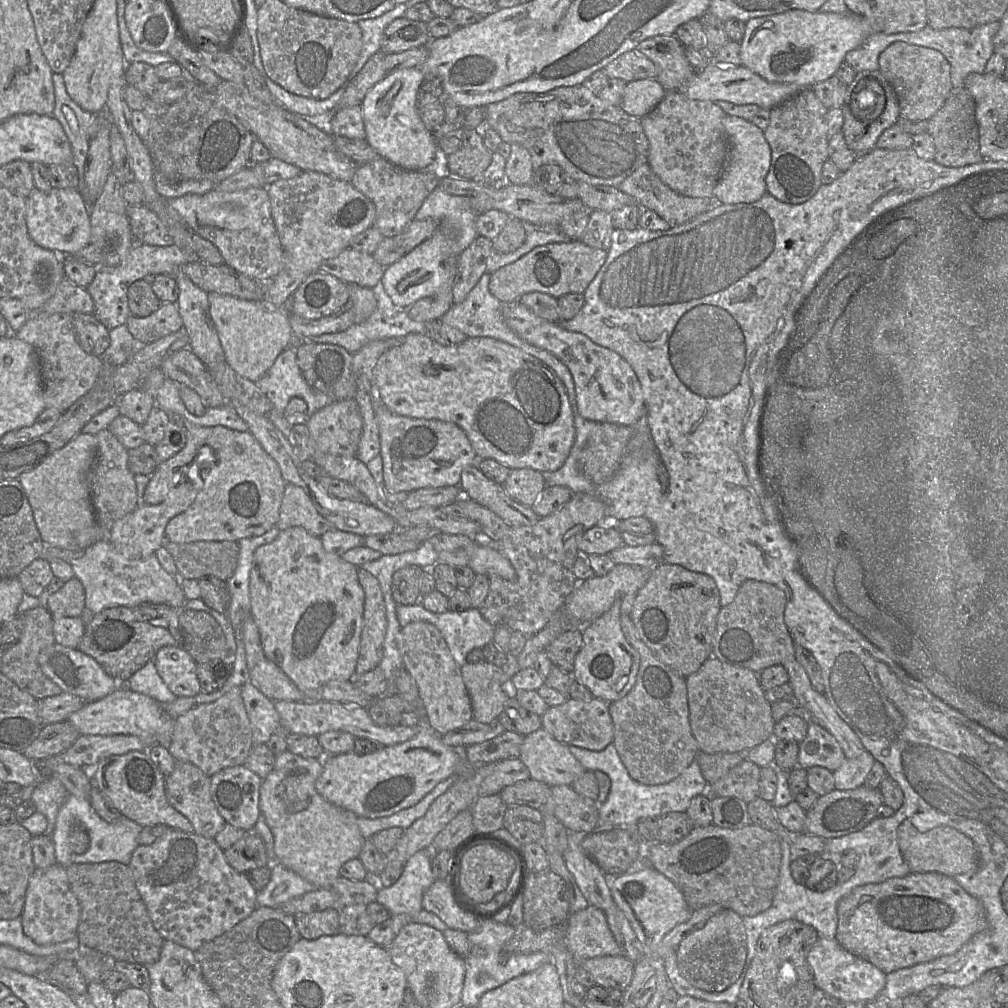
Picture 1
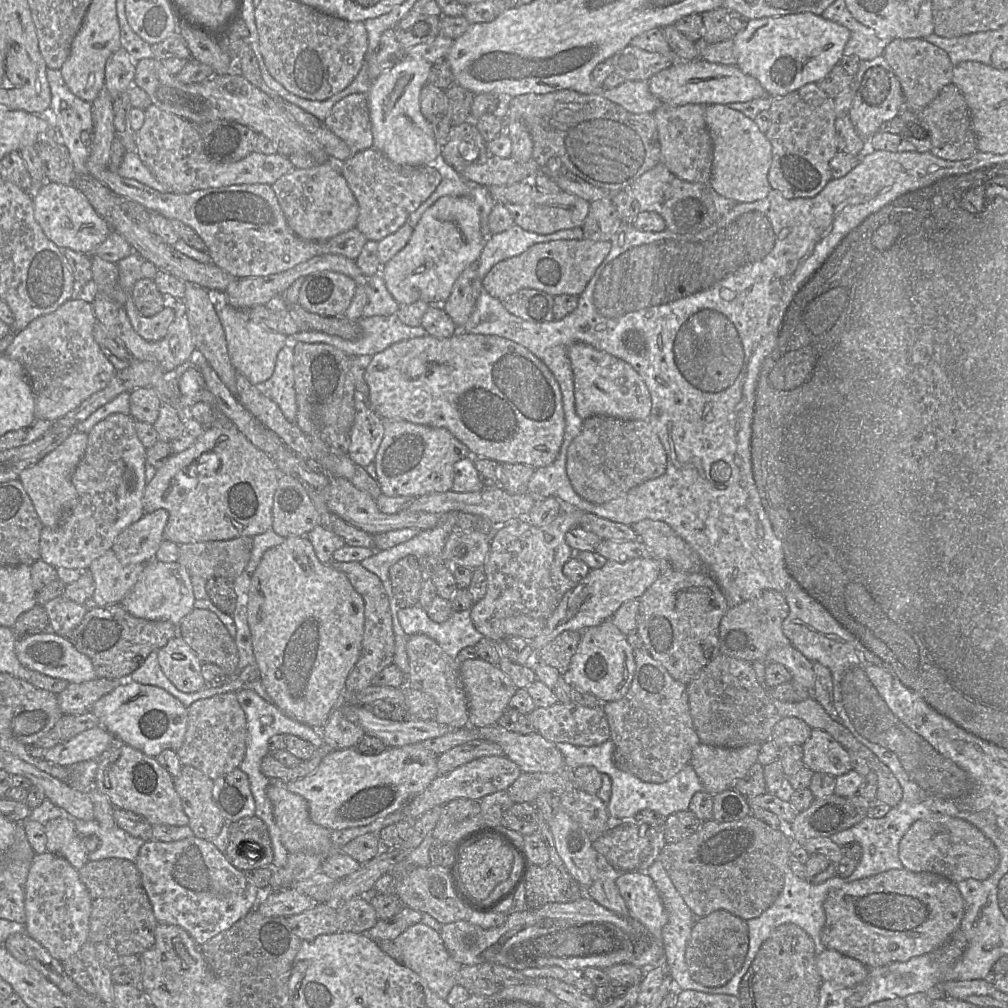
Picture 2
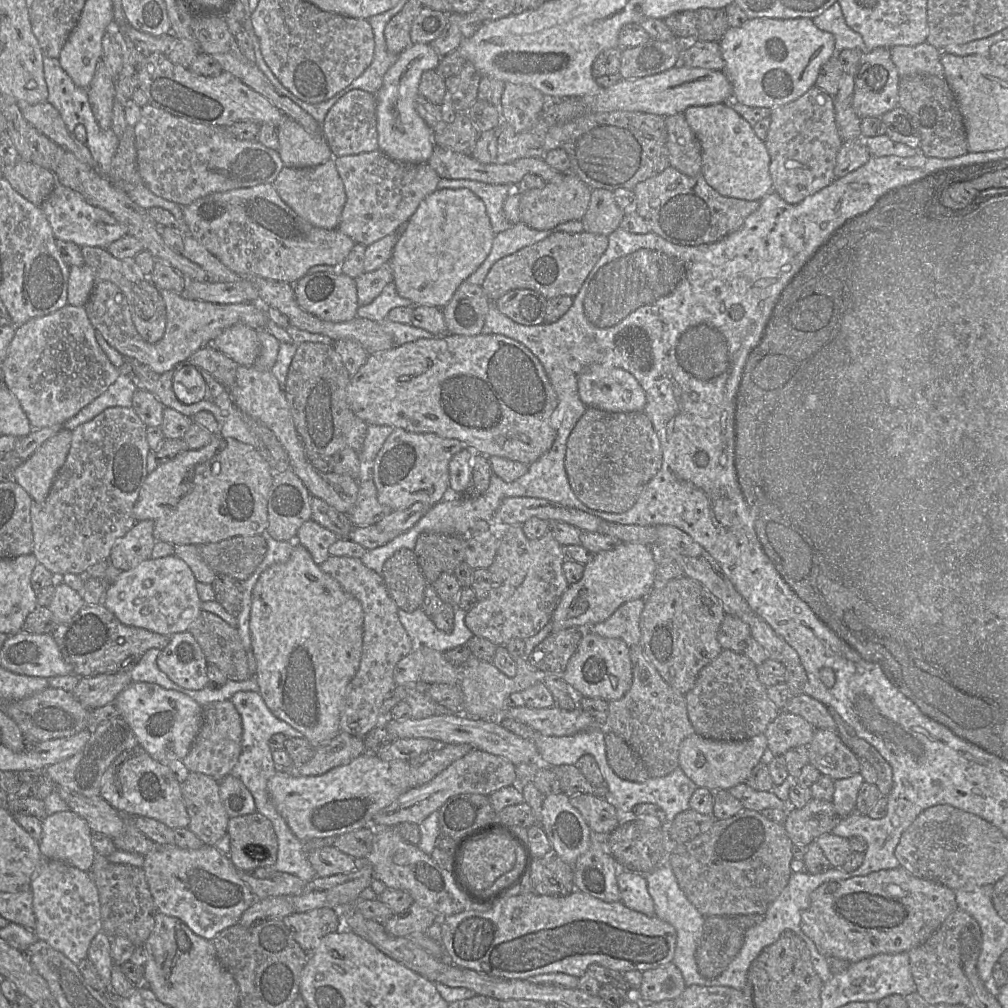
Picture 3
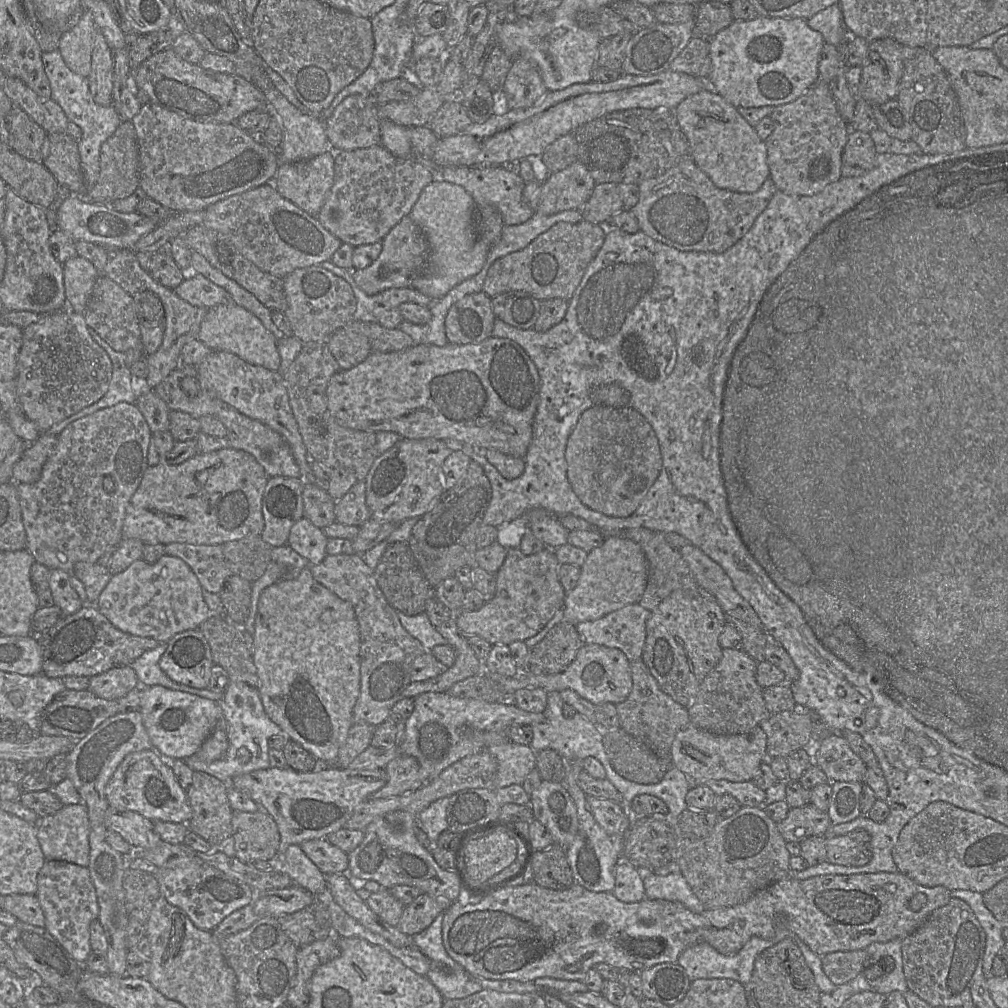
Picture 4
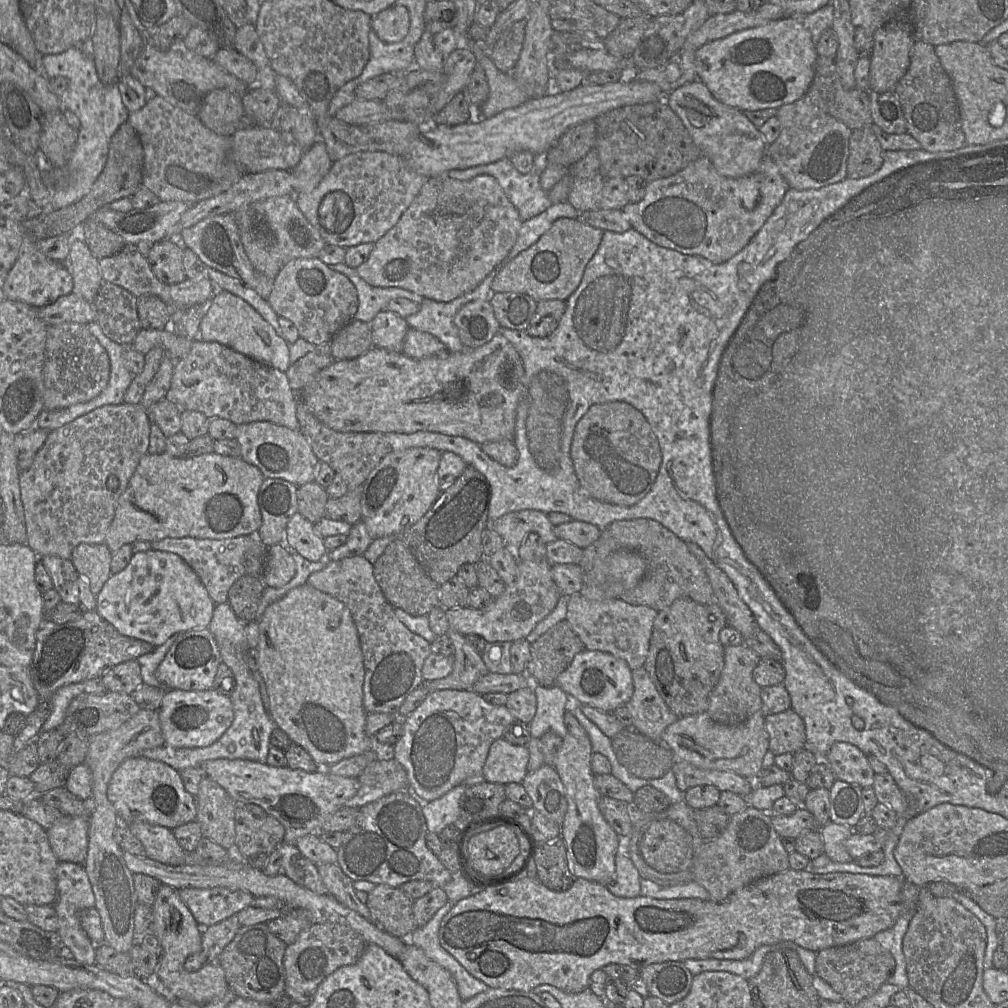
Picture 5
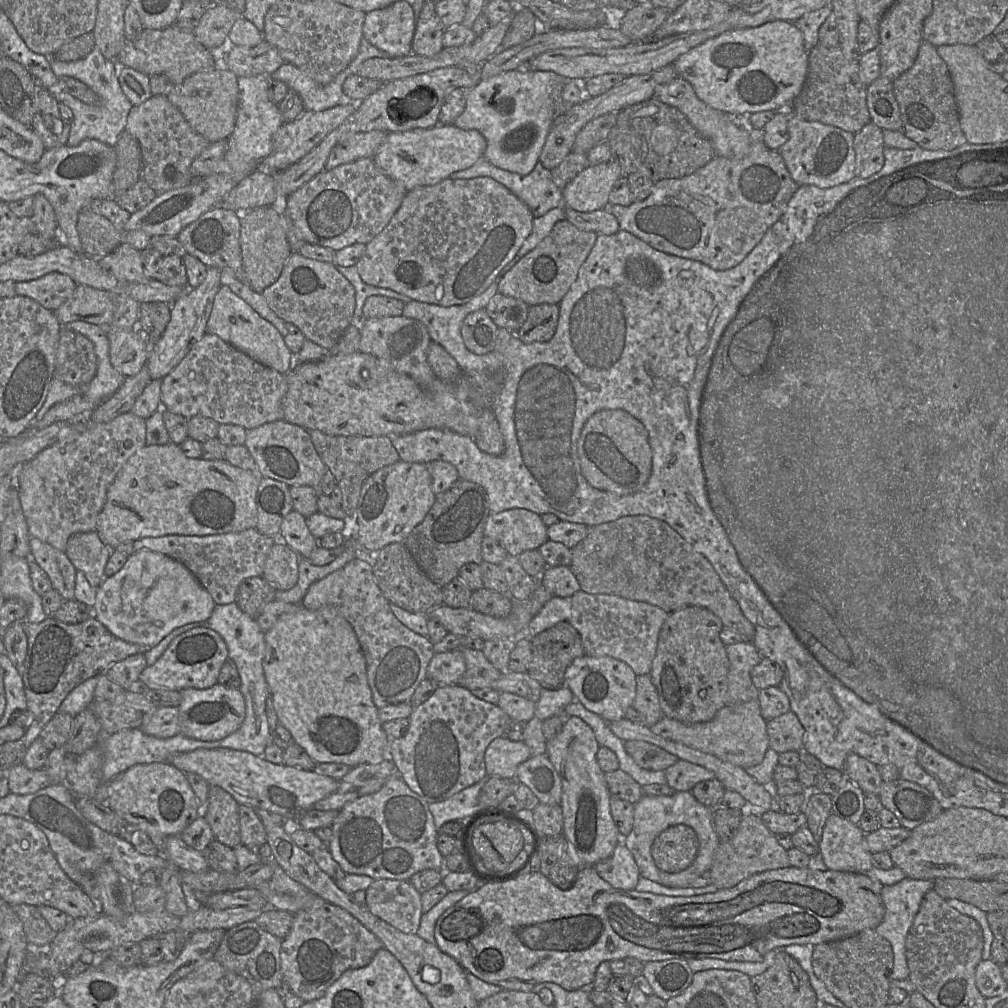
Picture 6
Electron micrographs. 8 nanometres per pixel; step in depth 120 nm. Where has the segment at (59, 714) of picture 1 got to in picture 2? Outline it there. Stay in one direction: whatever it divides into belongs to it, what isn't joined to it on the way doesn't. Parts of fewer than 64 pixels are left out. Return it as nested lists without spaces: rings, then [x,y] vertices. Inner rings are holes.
[[[96,678],[82,683],[69,683],[56,695],[63,715],[83,714],[90,711],[92,705],[102,696],[111,692],[119,681]]]

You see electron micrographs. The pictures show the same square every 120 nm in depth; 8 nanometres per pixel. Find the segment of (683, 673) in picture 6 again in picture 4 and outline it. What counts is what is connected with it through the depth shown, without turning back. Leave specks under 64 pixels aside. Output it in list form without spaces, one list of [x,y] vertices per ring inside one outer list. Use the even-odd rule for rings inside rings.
[[[674,590],[651,612],[642,660],[660,688],[681,705],[691,704],[704,678],[719,663],[722,657],[719,635],[725,624],[722,609],[704,592]]]

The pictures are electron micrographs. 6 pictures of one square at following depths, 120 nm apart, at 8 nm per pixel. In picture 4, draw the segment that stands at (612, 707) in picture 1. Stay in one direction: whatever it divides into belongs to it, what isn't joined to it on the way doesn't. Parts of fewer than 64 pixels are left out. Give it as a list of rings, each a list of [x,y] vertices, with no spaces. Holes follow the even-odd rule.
[[[642,659],[630,662],[630,670],[632,691],[625,701],[615,704],[619,726],[648,745],[660,757],[671,759],[672,744],[677,733],[691,724],[688,707],[676,702],[660,688]]]

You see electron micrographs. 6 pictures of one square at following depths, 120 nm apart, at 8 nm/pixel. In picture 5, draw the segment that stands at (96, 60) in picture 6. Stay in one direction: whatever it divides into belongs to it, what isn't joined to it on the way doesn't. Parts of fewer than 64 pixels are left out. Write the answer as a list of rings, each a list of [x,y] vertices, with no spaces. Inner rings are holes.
[[[71,47],[60,54],[43,55],[41,62],[50,78],[62,76],[68,79],[68,87],[60,96],[60,101],[62,107],[73,112],[80,121],[77,141],[66,166],[67,183],[55,190],[51,189],[51,202],[48,210],[58,210],[79,201],[91,190],[105,166],[109,141],[118,127],[127,121],[129,111],[122,102],[118,83],[103,84],[97,76],[92,56],[83,52],[81,48]]]

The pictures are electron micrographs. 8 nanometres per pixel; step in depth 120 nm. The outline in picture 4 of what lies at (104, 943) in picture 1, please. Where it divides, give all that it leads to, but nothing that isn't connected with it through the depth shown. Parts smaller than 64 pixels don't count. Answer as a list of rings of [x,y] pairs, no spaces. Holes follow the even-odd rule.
[[[127,868],[123,887],[129,917],[147,922],[155,902],[161,896],[155,876],[142,870]]]

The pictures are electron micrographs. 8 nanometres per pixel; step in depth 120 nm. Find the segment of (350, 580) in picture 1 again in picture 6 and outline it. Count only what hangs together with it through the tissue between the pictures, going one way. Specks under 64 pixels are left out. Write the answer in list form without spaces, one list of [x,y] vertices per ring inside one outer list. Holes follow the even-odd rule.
[[[299,604],[295,610],[282,614],[276,623],[265,632],[263,669],[269,687],[269,696],[273,702],[278,722],[290,732],[293,742],[302,747],[315,763],[340,763],[350,767],[356,767],[360,764],[379,764],[384,759],[389,759],[387,751],[390,738],[382,728],[383,723],[379,720],[378,708],[373,703],[372,692],[368,684],[364,654],[353,627],[340,615],[336,608],[324,606],[318,610],[308,610]]]

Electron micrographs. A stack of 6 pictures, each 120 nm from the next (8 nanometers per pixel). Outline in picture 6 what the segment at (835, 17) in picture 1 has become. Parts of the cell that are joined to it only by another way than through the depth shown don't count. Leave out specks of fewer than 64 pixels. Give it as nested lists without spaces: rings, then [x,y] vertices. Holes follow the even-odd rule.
[[[789,21],[726,31],[680,55],[673,63],[678,78],[689,82],[709,107],[729,115],[785,111],[801,91],[808,72],[802,32]]]

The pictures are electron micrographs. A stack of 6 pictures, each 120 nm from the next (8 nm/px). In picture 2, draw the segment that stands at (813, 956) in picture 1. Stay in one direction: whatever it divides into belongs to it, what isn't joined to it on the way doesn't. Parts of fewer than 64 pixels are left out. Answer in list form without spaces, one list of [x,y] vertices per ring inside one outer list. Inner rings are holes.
[[[830,949],[816,955],[815,961],[823,981],[847,988],[860,984],[869,970],[860,961]]]

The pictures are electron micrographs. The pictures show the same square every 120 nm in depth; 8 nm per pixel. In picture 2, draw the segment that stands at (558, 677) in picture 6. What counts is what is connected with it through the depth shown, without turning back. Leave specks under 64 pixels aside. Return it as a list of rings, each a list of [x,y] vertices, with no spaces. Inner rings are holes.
[[[565,631],[539,651],[534,651],[533,663],[546,664],[556,668],[561,675],[566,674],[581,639],[582,631]]]

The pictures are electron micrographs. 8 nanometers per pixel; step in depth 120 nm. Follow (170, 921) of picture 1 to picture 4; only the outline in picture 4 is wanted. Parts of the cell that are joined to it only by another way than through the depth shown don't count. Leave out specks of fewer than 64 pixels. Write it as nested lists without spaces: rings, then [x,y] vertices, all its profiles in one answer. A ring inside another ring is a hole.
[[[207,865],[160,868],[154,876],[159,883],[161,895],[171,905],[182,909],[193,924],[201,930],[213,931],[232,912],[251,902],[254,903],[259,898],[258,890]]]

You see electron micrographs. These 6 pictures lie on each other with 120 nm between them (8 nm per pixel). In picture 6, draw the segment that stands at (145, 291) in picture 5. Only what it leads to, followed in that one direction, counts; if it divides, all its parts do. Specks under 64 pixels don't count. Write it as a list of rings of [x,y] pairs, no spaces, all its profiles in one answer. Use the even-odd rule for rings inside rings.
[[[126,241],[98,261],[102,268],[122,281],[141,283],[149,280],[144,273],[141,252]]]

